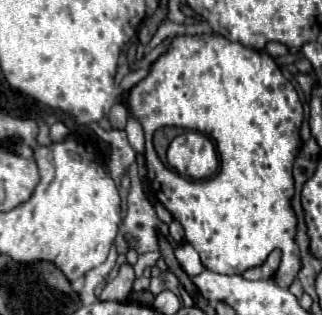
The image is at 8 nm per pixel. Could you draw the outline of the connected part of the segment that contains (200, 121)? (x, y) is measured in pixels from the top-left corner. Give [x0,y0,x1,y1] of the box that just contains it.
[127,34,303,288]

